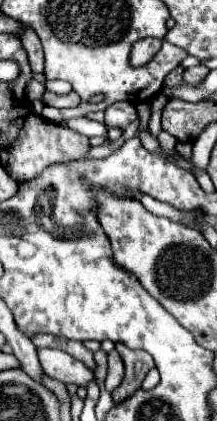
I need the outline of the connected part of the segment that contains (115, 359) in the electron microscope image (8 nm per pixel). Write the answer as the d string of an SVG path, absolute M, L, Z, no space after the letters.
M110 350L108 352L108 376L104 380L106 388L112 392L124 378L124 364L122 364L122 358L116 350Z

